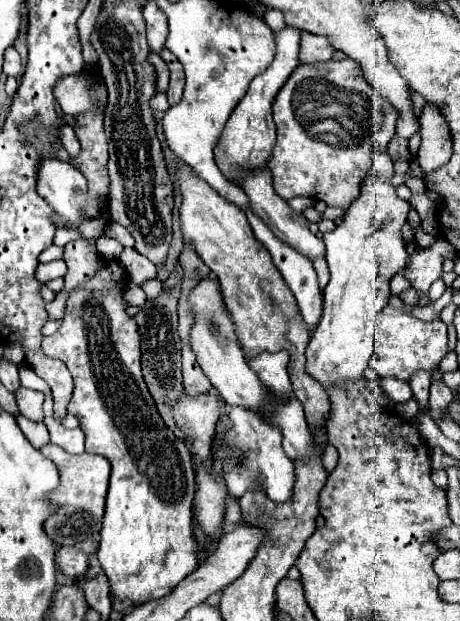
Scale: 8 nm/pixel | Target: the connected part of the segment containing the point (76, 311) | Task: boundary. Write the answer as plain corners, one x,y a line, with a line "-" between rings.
98,257
100,269
92,279
74,287
66,299
66,313
60,329
42,339
42,353
66,363
74,377
74,393
68,413
80,419
86,435
86,451
102,455
110,461
110,489
106,495
106,513
100,531
98,561
108,577
110,593
142,605
160,599
198,567
196,541
192,535
192,499
194,499
194,465
192,455
182,439
178,439
162,421
152,395
140,371
140,333
130,315
126,315
124,289
130,279
122,265
110,257

